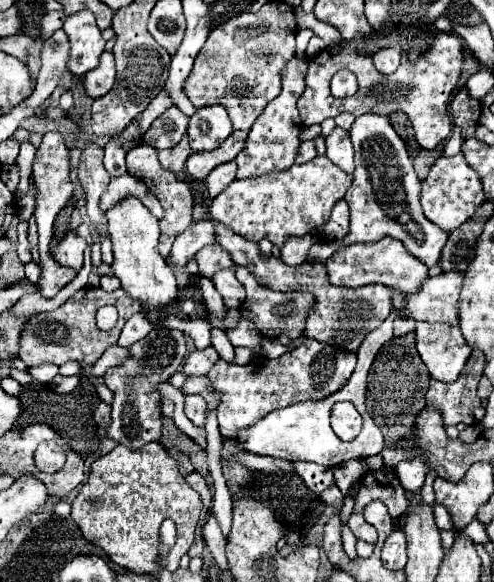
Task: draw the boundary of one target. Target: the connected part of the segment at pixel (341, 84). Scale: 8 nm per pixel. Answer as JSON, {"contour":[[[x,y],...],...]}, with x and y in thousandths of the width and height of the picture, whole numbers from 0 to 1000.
{"contour":[[[690,119],[674,129],[670,163],[674,167],[711,167],[723,156],[723,136],[706,119]]]}

